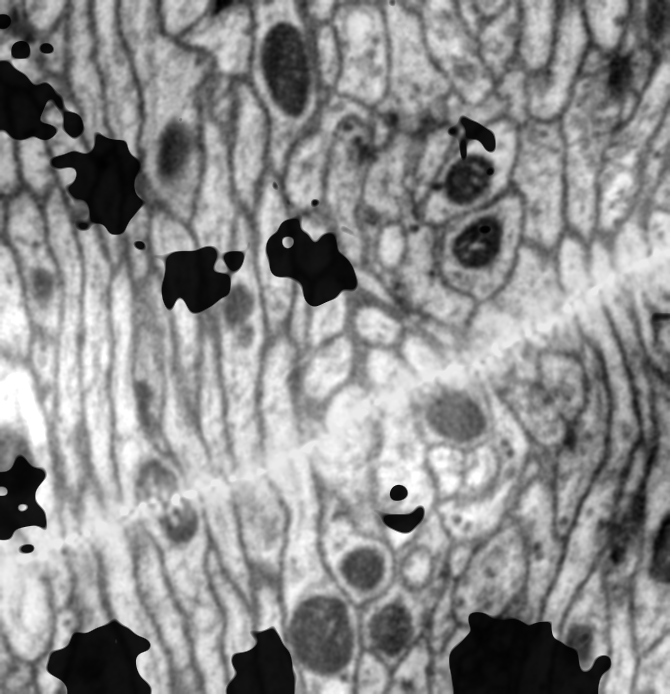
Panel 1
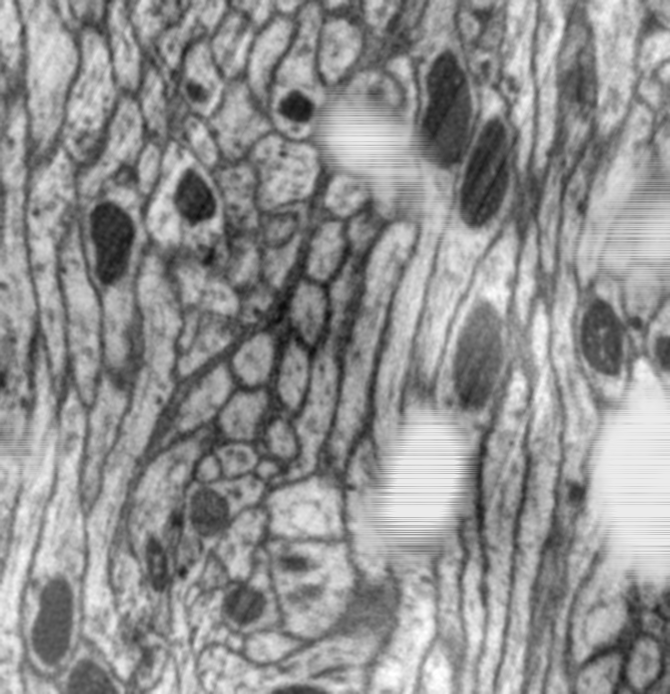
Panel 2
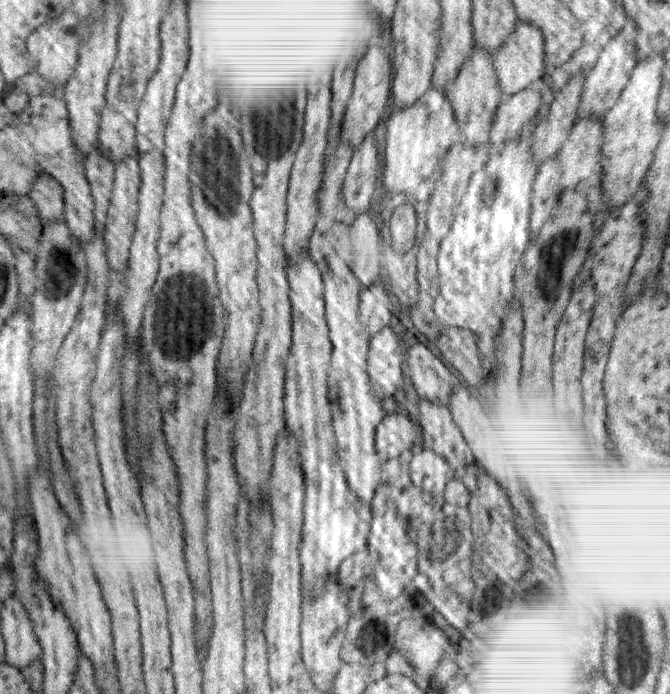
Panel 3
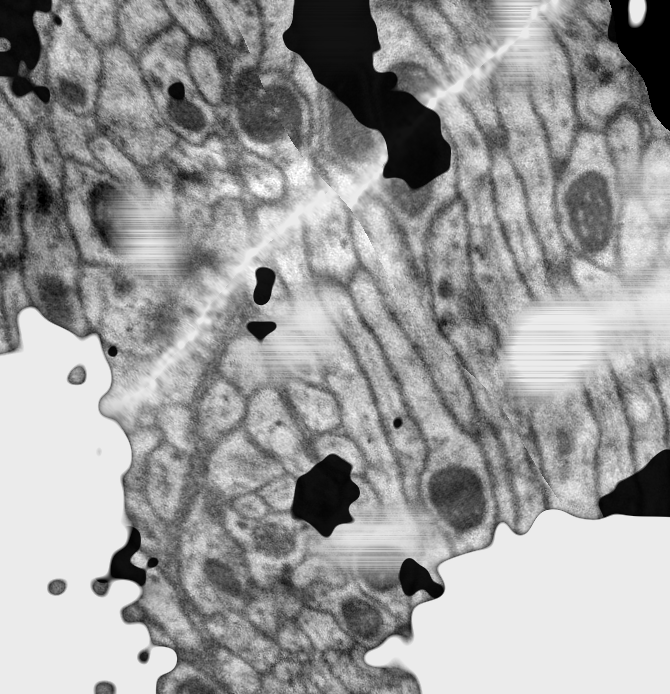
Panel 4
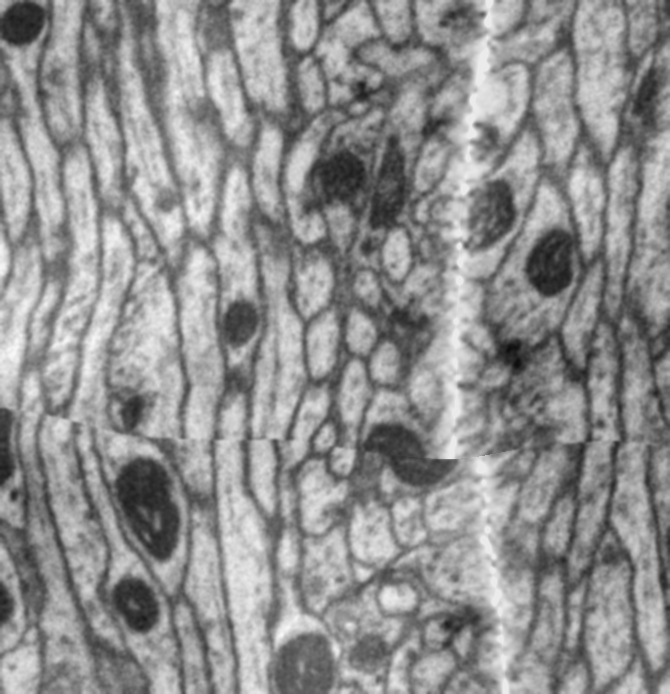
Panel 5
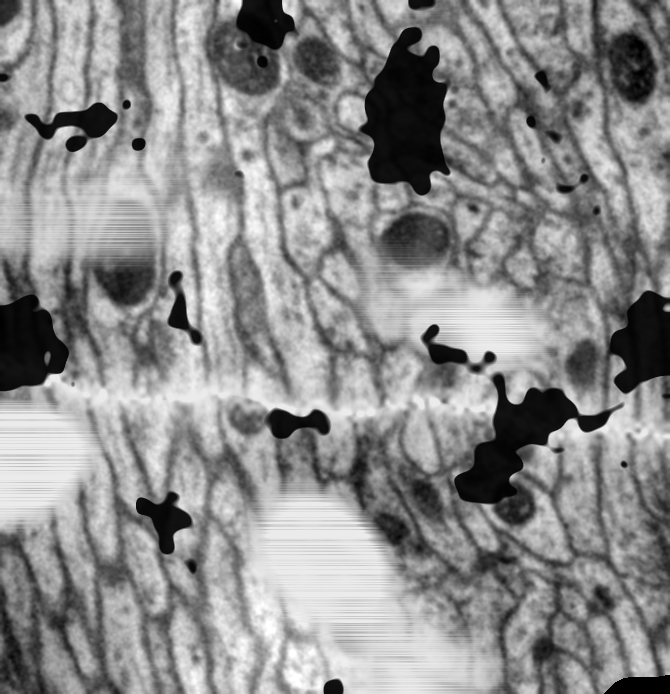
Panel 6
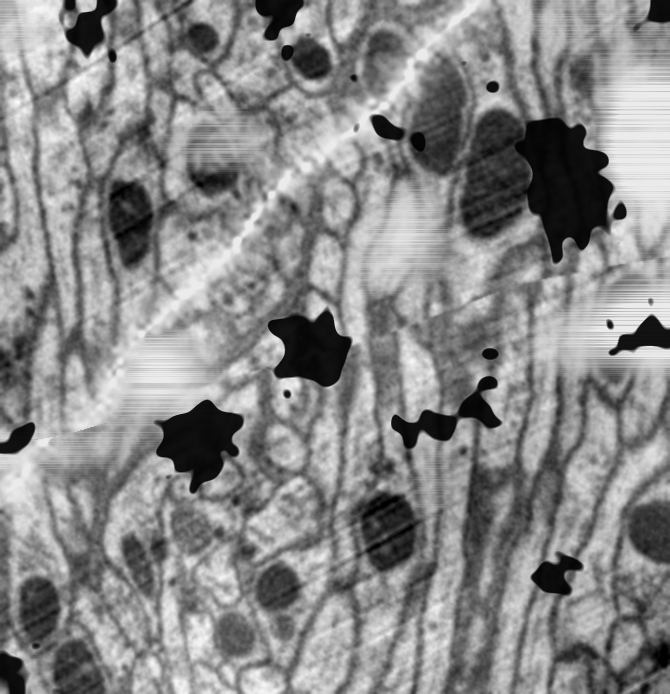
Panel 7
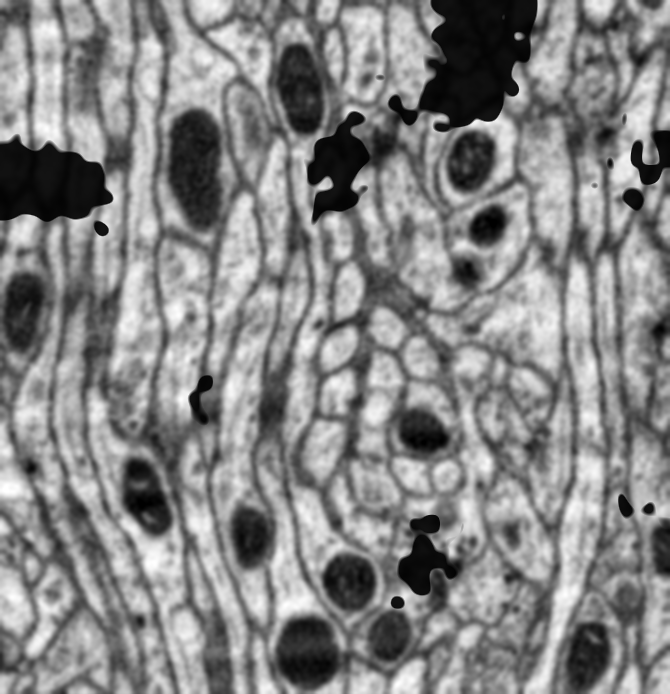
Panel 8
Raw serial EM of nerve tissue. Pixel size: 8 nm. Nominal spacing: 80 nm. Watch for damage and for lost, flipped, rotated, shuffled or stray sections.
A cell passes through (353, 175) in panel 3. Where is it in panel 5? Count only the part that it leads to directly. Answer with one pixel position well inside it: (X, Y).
(314, 275)

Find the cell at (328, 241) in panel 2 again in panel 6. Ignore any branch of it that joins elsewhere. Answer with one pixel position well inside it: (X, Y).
(358, 392)

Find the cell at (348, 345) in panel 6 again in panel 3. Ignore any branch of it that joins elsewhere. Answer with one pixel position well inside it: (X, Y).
(376, 306)

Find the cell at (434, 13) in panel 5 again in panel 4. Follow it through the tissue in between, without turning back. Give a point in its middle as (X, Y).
(71, 60)

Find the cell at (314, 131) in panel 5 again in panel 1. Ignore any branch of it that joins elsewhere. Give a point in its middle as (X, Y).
(305, 186)

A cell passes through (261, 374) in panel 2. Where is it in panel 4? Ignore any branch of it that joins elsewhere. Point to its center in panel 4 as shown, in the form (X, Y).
(243, 367)

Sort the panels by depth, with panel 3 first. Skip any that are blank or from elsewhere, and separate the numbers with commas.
3, 2, 7, 4, 8, 1, 6, 5

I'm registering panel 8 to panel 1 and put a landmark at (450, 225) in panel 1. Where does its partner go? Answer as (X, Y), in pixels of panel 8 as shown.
(459, 206)

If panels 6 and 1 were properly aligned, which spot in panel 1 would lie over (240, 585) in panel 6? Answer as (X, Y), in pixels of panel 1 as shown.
(188, 135)

